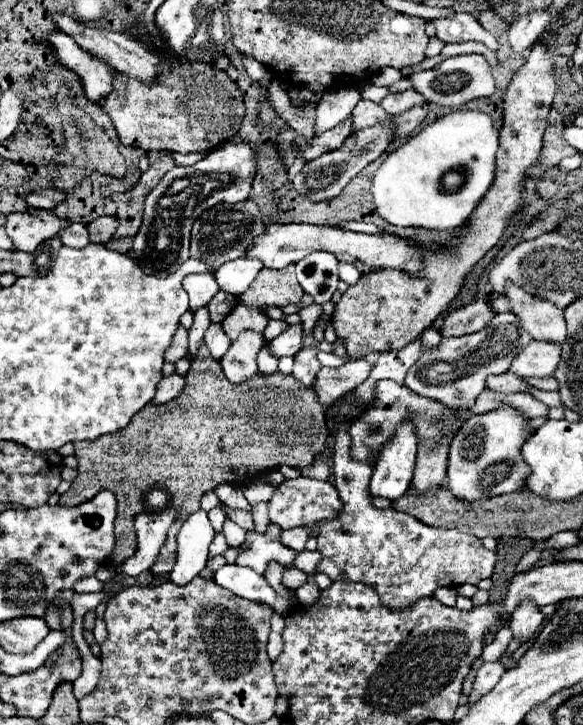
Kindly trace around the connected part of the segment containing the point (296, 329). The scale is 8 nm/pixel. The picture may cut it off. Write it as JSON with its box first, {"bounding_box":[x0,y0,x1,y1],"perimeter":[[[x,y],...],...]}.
{"bounding_box":[267,325,303,357],"perimeter":[[[291,325],[287,331],[277,335],[275,339],[267,341],[269,351],[275,357],[285,357],[285,355],[295,355],[301,349],[301,329],[303,325]]]}

